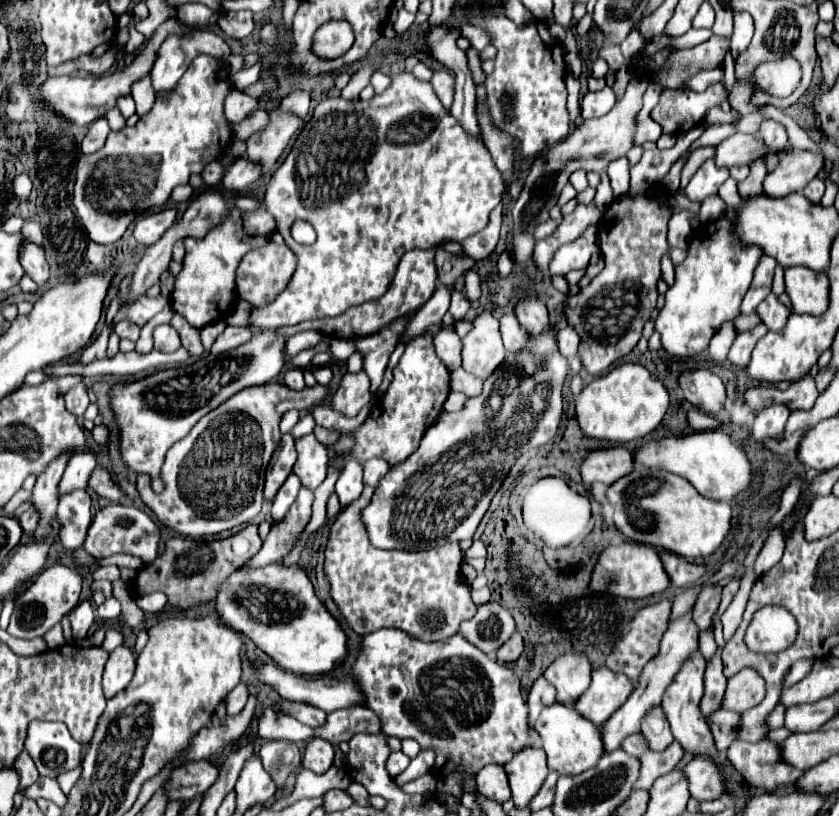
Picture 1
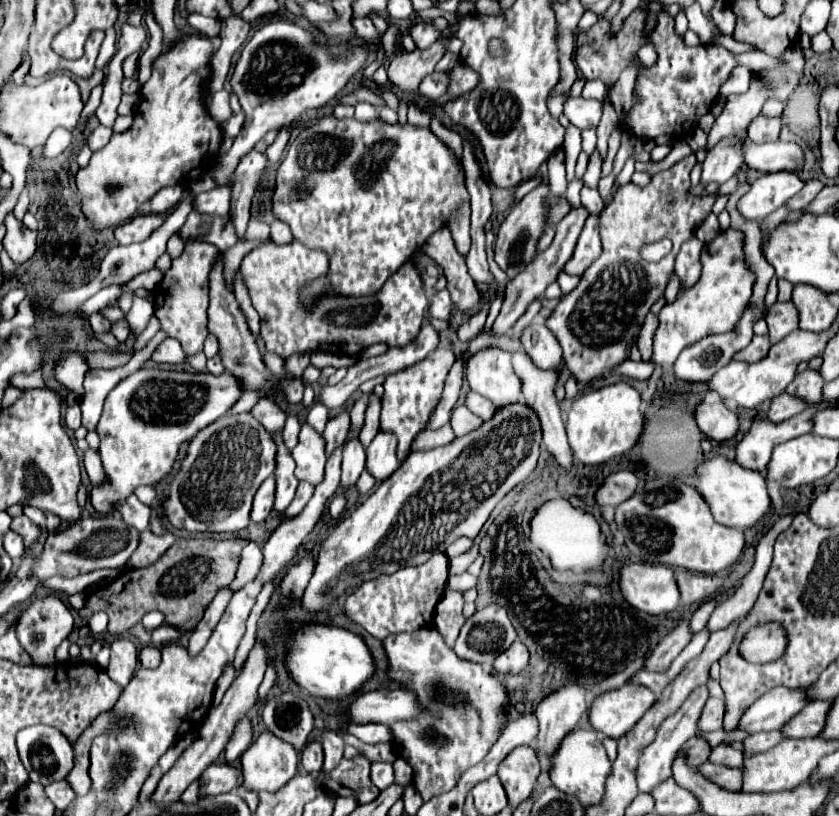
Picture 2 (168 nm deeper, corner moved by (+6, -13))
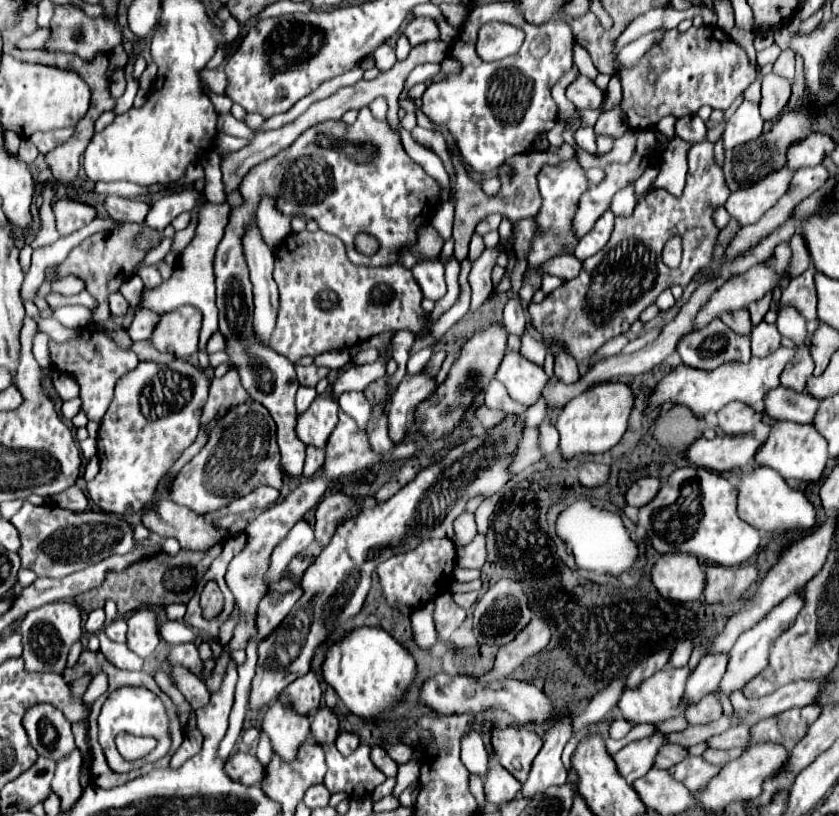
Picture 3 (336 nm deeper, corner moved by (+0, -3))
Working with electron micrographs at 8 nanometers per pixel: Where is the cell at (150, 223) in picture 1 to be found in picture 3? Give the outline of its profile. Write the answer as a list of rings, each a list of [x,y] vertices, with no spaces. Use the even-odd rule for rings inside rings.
[[[110,195],[104,201],[104,207],[112,219],[120,219],[120,221],[128,221],[128,223],[144,223],[144,219],[150,211],[148,203],[132,201],[132,199],[118,197],[118,195]]]

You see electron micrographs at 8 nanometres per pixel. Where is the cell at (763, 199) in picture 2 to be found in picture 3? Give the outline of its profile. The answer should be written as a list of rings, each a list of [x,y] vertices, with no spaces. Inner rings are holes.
[[[780,169],[758,183],[732,193],[724,207],[740,225],[752,225],[778,203],[778,199],[788,191],[790,181],[792,175],[786,169]]]

